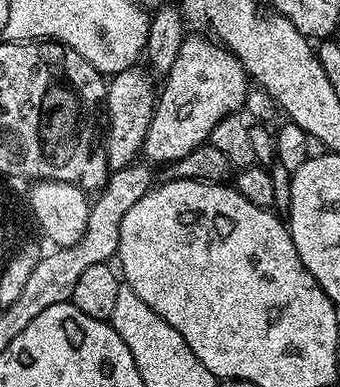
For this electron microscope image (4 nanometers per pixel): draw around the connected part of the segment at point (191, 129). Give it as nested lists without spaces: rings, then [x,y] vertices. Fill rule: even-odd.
[[[189,34],[184,38],[182,49],[178,49],[178,61],[163,78],[142,152],[149,164],[176,163],[186,153],[209,142],[214,125],[222,117],[237,114],[248,99],[250,80],[242,61],[215,38],[204,35]]]

